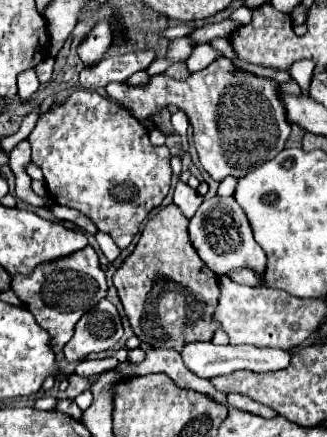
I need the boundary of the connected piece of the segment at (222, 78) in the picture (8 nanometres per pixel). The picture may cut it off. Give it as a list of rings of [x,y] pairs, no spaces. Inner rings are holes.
[[[217,57],[205,69],[191,73],[185,81],[175,81],[167,75],[153,75],[145,85],[113,81],[107,83],[105,91],[137,119],[147,119],[167,105],[175,105],[185,111],[189,123],[193,125],[193,141],[199,161],[215,181],[223,181],[227,175],[241,179],[261,167],[265,161],[283,151],[291,133],[279,83],[271,77],[259,77],[245,71],[227,57]]]

